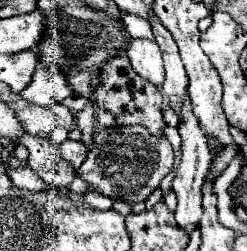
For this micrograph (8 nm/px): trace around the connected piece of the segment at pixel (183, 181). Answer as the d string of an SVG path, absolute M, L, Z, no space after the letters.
M188 96L184 98L182 120L180 120L178 130L180 130L180 136L182 136L182 162L180 162L180 168L176 170L176 178L172 182L172 190L176 192L176 198L178 198L178 208L176 208L174 214L176 214L176 224L186 234L192 234L194 230L198 230L198 220L202 218L202 184L204 184L204 178L208 174L212 156L210 156L210 148L206 144L204 132L198 126L196 116L192 114L192 104L190 104Z

